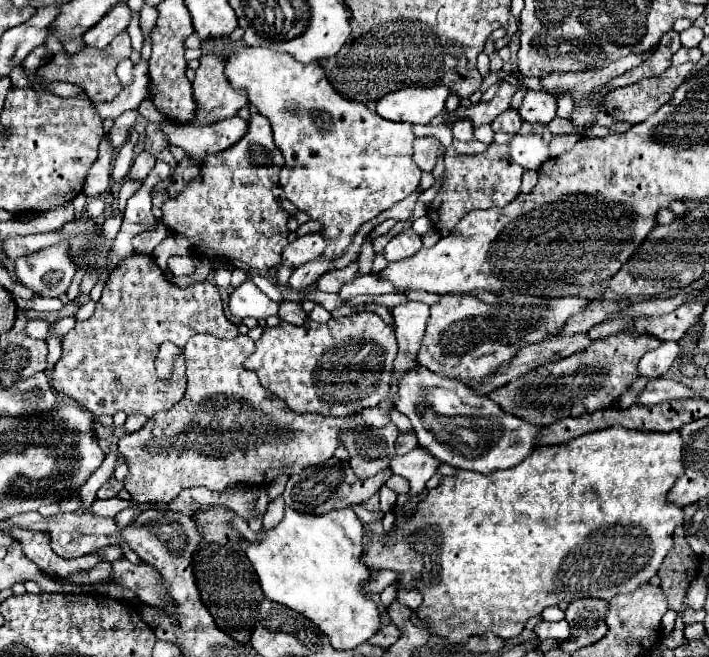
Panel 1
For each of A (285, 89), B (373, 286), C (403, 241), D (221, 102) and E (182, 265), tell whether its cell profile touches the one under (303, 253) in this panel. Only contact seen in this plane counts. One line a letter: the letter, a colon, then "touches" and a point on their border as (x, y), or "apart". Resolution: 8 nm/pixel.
A: touches (324, 247)
B: apart
C: apart
D: apart
E: apart

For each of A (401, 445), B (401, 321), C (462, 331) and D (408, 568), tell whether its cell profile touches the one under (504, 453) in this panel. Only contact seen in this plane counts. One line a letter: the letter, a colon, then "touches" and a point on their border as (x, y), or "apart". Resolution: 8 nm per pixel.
A: touches (416, 436)
B: touches (400, 377)
C: touches (439, 372)
D: touches (498, 468)

